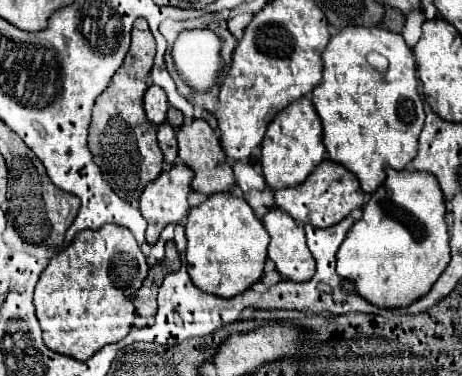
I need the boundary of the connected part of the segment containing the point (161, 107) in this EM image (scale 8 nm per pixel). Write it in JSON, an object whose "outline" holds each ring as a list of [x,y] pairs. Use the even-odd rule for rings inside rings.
{"outline":[[[156,84],[148,86],[146,94],[144,94],[144,108],[146,108],[146,116],[152,124],[162,124],[166,122],[166,110],[168,110],[168,100],[166,100],[166,92],[162,92],[162,88],[158,88]]]}

